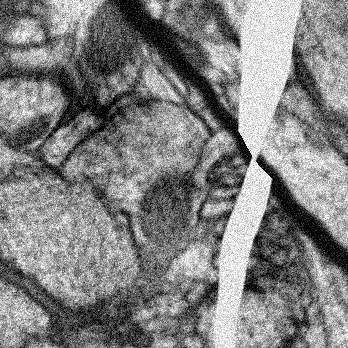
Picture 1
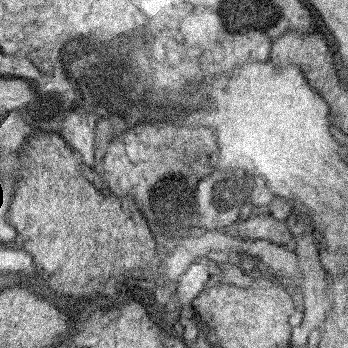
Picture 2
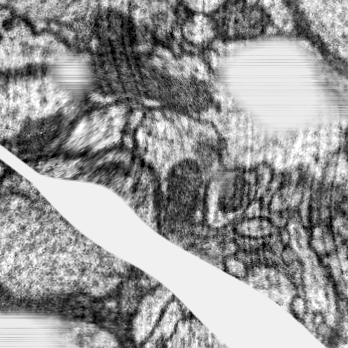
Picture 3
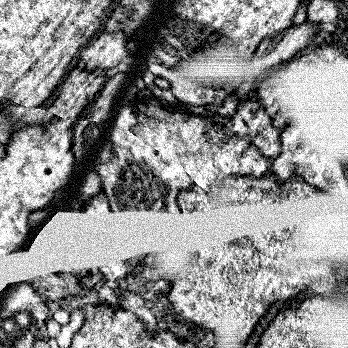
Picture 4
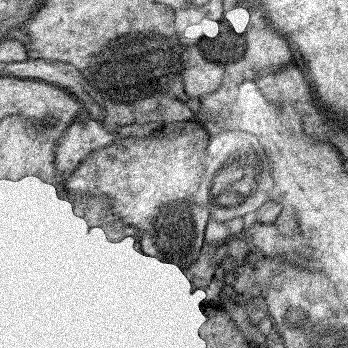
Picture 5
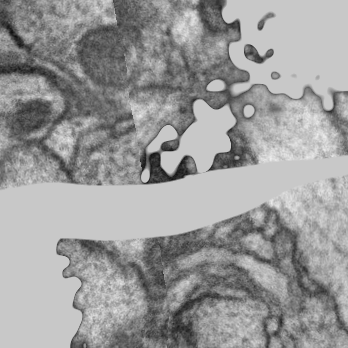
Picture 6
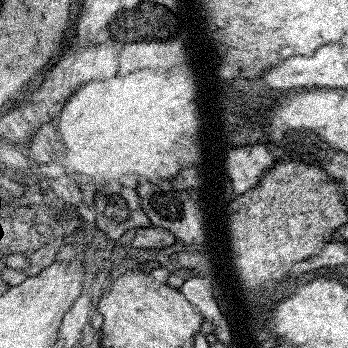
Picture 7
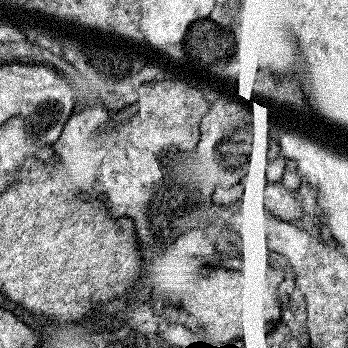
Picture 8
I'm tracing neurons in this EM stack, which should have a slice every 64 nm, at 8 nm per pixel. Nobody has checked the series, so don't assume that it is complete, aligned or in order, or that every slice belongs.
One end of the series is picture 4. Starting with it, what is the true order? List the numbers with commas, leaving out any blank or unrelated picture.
4, 5, 1, 8, 6, 2, 3, 7

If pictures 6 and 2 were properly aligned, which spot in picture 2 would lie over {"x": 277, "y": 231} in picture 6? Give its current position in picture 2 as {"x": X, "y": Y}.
{"x": 290, "y": 212}

